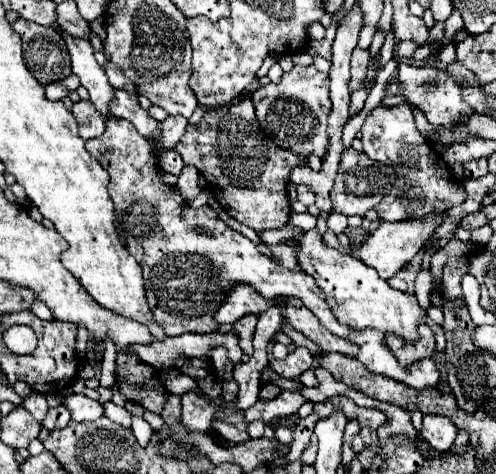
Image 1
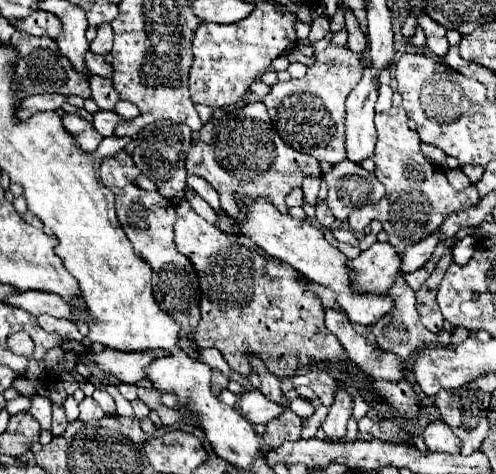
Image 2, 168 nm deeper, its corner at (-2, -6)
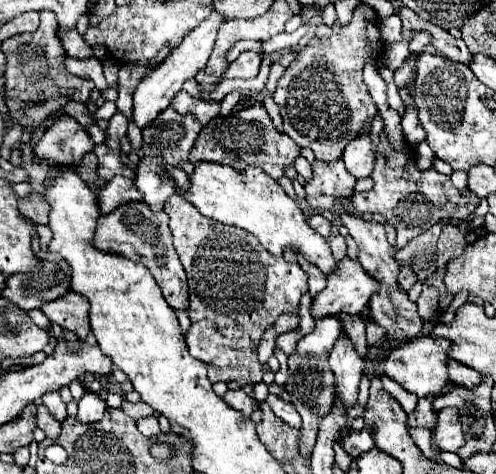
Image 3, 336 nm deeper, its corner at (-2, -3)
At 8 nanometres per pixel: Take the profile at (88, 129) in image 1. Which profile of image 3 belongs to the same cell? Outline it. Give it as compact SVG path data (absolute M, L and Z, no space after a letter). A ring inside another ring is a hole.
M62 115L36 143L34 155L52 163L56 161L58 165L78 165L82 153L88 153L90 149L94 149L94 143L88 137L86 129L72 117Z

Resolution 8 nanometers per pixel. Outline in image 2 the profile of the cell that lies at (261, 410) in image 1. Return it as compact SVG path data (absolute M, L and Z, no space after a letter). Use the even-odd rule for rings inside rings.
M254 388L246 390L240 396L238 406L240 406L244 418L250 420L252 424L266 424L272 418L276 418L276 416L286 412L286 408L282 404L276 404L276 402L268 400L266 396L262 396L260 390L254 390Z

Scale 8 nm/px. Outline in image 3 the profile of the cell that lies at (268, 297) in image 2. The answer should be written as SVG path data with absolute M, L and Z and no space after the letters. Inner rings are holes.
M172 195L164 203L164 211L170 217L170 229L174 235L174 247L178 251L178 257L184 265L184 271L188 275L188 317L192 321L186 343L194 357L202 359L208 365L208 379L212 383L224 381L236 381L238 385L246 383L260 383L262 381L262 367L256 357L256 347L268 327L274 325L278 315L282 313L296 313L300 305L300 297L308 291L306 273L302 273L296 255L290 247L284 249L284 255L274 257L266 249L262 249L260 241L238 227L226 227L218 221L210 221L208 217L202 217L194 205L188 201L182 201L182 197Z

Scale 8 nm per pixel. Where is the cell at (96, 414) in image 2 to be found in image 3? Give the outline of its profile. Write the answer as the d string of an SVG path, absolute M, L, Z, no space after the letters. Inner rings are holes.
M84 393L84 397L78 401L80 409L78 409L78 419L82 423L96 423L102 419L104 411L106 411L106 403L96 395L96 393Z

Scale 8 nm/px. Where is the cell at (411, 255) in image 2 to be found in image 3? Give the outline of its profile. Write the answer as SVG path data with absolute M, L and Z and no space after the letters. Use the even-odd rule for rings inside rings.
M402 267L400 269L400 275L398 275L398 285L400 285L400 289L404 289L404 291L408 291L414 283L416 283L416 275L414 275L414 271L410 269L410 267Z

